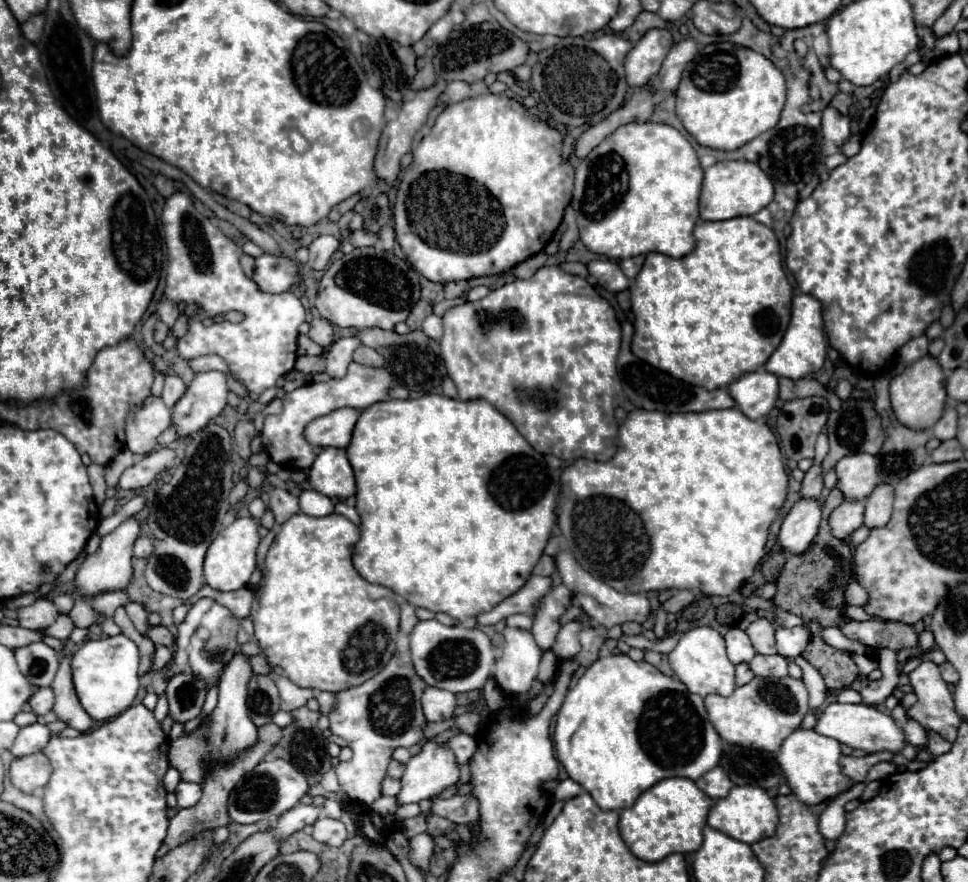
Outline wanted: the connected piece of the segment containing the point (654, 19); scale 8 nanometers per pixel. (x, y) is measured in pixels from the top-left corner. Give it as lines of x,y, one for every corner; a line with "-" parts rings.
641,12
641,14
637,16
637,22
627,30
627,36
629,36
631,42
637,42
647,30
653,30
653,28
665,28
665,26
667,26
665,20
659,18
657,14
653,14
653,12

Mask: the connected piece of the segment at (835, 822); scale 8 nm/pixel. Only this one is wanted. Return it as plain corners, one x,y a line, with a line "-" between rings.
857,784
853,790
839,794
837,798
833,798
833,802
829,802
825,806
825,810
819,816
819,832
825,838
837,840
843,834
843,830
845,830
845,804
853,798
859,798
863,788
865,788
865,784

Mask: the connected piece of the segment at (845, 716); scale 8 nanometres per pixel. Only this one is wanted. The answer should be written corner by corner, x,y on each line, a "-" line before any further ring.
833,702
825,710
821,710
821,716
817,718
817,724
815,724
813,730
817,734
831,736
831,738
839,740
841,744
865,750
869,754
877,752
877,750
899,752
905,746
903,730
897,726
897,722
891,716
879,712
877,708
865,706
865,704
839,704
839,702

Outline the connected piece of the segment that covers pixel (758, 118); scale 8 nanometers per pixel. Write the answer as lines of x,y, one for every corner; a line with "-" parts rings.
717,42
701,48
683,70
677,88
677,116
683,128
713,150
737,150
777,126
785,106
785,78
763,54
755,50

